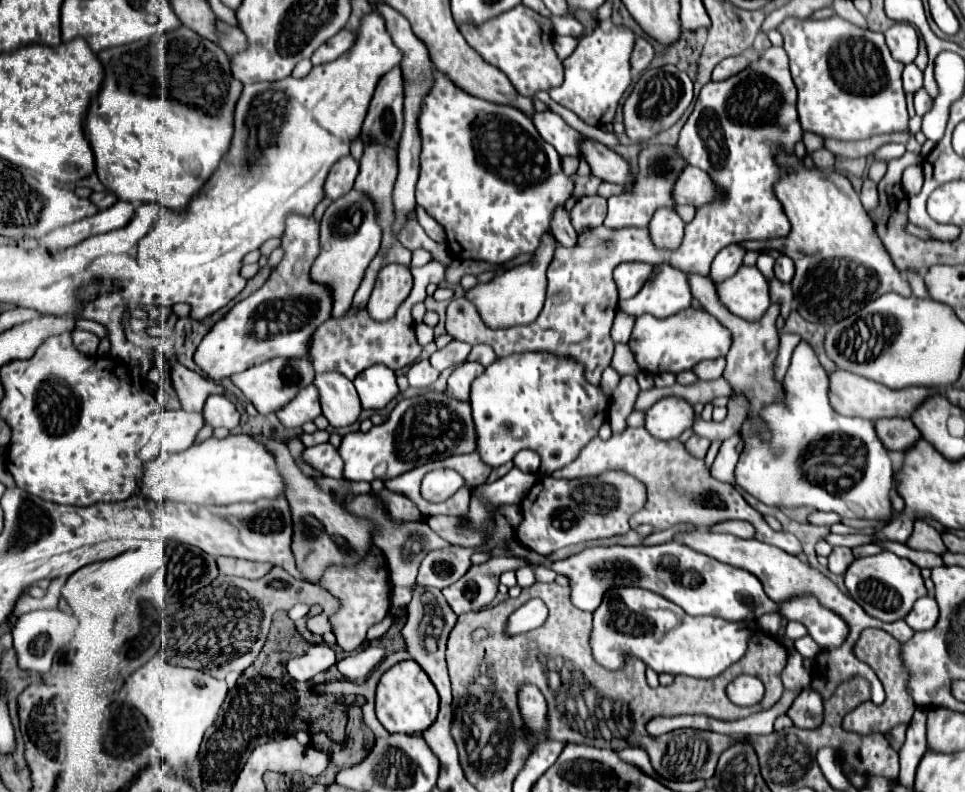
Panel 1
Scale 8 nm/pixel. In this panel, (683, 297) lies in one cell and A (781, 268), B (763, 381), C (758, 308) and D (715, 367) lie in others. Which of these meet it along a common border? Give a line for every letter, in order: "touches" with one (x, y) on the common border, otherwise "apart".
A: apart
B: touches (688, 286)
C: apart
D: apart

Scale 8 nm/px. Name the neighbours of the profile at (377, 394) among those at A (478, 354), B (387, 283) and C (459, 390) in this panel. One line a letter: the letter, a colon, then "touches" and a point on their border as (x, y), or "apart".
A: apart
B: apart
C: apart

